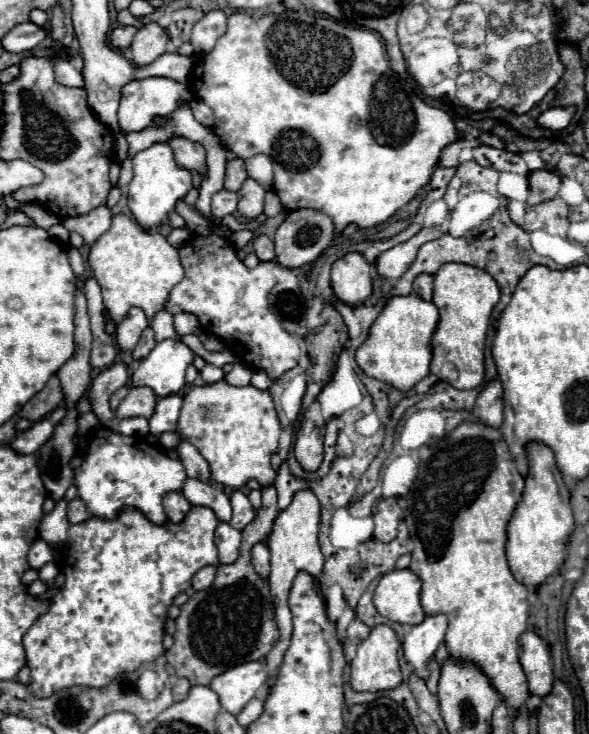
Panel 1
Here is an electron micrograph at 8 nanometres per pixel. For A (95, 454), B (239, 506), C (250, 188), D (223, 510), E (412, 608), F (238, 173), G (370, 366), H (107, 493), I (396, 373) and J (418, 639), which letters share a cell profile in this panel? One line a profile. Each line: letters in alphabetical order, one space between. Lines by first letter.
A H
B
C
D
E
F
G I
J

